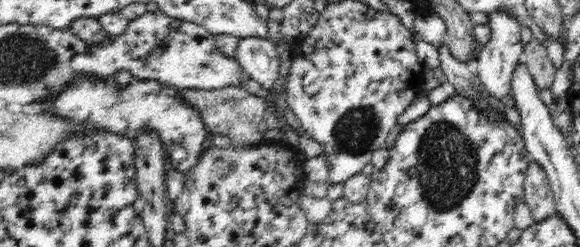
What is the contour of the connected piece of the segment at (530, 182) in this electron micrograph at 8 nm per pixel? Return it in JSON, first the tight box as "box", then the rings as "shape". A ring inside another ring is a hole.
{"box":[523,159,556,223],"shape":[[[532,159],[530,161],[523,186],[523,202],[530,209],[535,223],[546,221],[556,212],[553,190],[544,169]]]}

